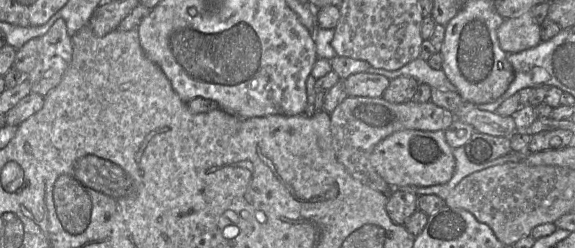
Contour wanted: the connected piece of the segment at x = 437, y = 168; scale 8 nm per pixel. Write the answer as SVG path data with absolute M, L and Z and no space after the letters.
M407 129L395 132L374 147L370 162L392 188L445 184L455 171L453 148L448 145L444 131Z

